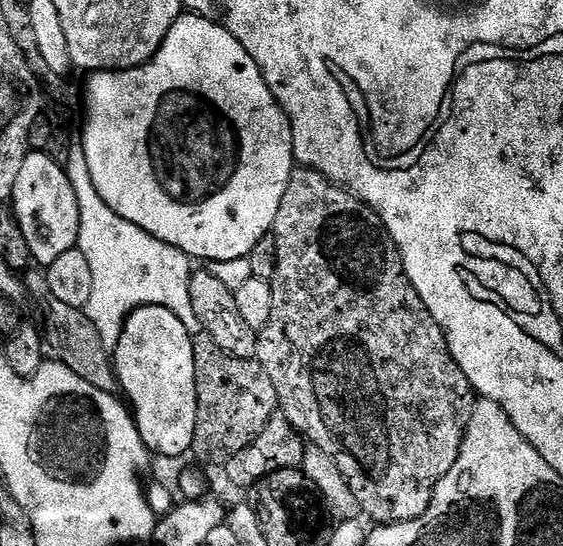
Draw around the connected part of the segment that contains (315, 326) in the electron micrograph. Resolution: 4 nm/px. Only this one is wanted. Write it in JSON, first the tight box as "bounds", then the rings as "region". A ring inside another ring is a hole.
{"bounds":[256,167,476,523],"region":[[[298,167],[290,174],[290,182],[280,199],[280,211],[276,211],[272,230],[277,257],[275,275],[269,280],[272,291],[272,315],[260,331],[256,360],[276,387],[281,412],[286,412],[291,423],[300,432],[307,433],[314,440],[311,442],[336,462],[346,476],[352,495],[356,495],[361,512],[367,513],[374,523],[415,521],[417,517],[424,515],[424,511],[428,511],[434,498],[434,489],[440,483],[440,479],[448,475],[448,471],[452,471],[460,455],[462,439],[466,424],[470,422],[470,412],[474,410],[476,394],[470,388],[464,371],[460,371],[456,359],[450,354],[445,333],[424,307],[420,295],[410,286],[410,281],[402,269],[401,257],[388,248],[385,240],[382,242],[374,234],[373,227],[366,222],[362,212],[363,206],[353,193],[341,185],[335,185],[315,169]]]}

